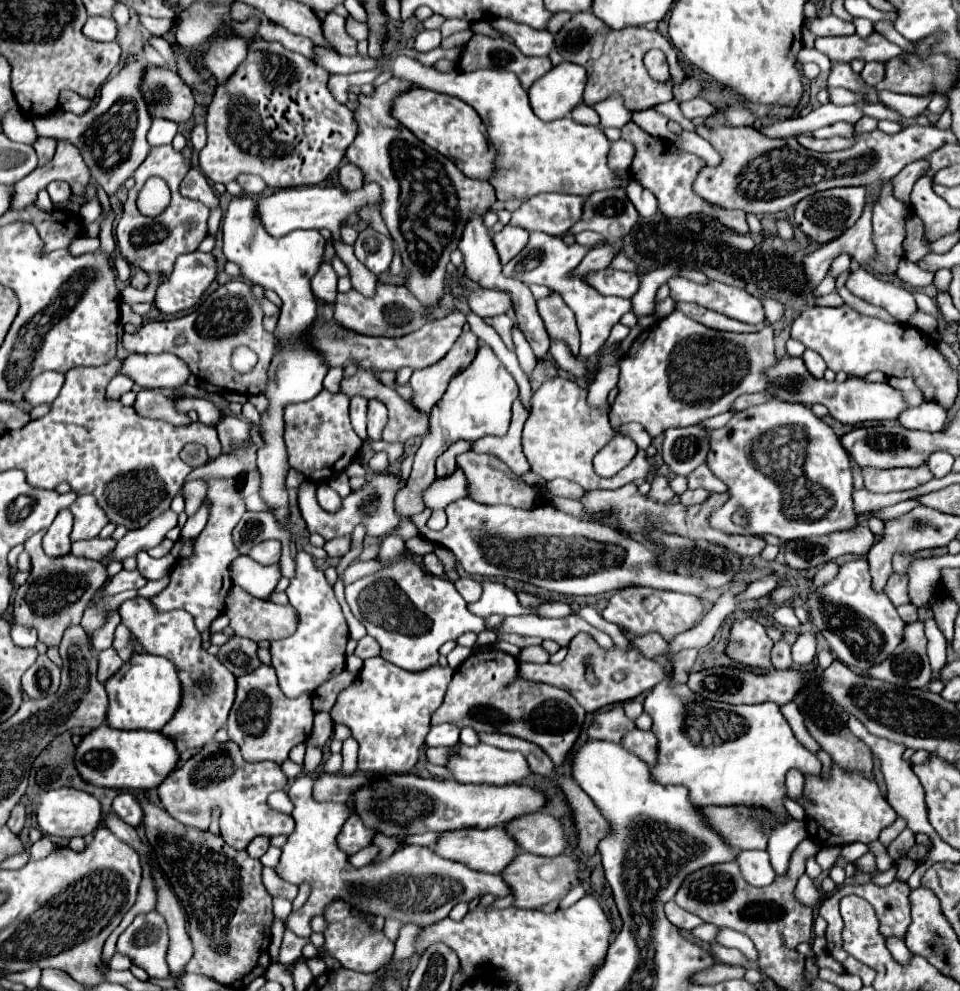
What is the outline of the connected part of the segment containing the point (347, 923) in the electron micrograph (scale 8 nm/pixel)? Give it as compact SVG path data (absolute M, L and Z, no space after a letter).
M340 900L332 902L324 912L324 918L328 922L328 928L324 932L326 950L336 960L340 960L344 968L356 970L356 972L376 972L378 968L382 968L384 962L392 958L394 944L388 942L382 932L374 932L372 926L364 920L364 916L352 912L352 908L346 902L340 902Z

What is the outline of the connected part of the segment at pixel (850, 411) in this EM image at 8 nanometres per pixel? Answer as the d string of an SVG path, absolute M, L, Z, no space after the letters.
M784 356L778 358L776 364L772 364L764 376L768 378L766 392L784 400L784 402L798 402L804 406L814 406L814 404L824 404L830 410L830 416L836 418L838 422L844 424L858 424L858 422L870 422L870 420L894 420L900 410L906 408L904 398L898 390L890 388L886 382L874 384L866 382L864 378L846 378L842 384L840 382L828 382L824 378L814 378L808 370L802 358L794 356Z

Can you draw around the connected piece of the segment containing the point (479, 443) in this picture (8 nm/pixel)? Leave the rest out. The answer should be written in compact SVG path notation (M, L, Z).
M516 400L512 422L506 436L504 438L484 436L472 444L472 450L500 458L518 478L522 478L524 474L530 472L530 466L522 454L522 428L524 428L526 418L528 418L528 412L522 408L520 400Z

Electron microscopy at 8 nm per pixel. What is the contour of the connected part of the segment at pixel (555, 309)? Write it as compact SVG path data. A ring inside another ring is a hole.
M552 292L546 298L538 300L538 312L544 320L546 332L550 338L560 338L566 342L572 350L574 356L578 356L578 344L580 344L580 334L576 328L576 320L570 308L566 308L562 296L558 292Z

